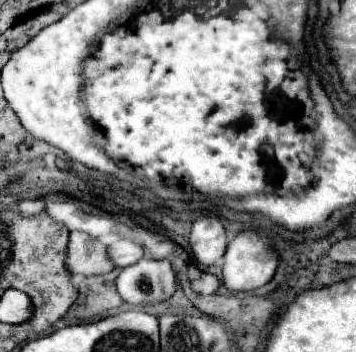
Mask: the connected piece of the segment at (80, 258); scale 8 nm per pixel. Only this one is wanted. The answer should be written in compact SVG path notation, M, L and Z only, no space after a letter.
M80 230L70 232L66 266L72 274L84 274L84 276L98 276L114 270L114 262L110 260L104 242Z

